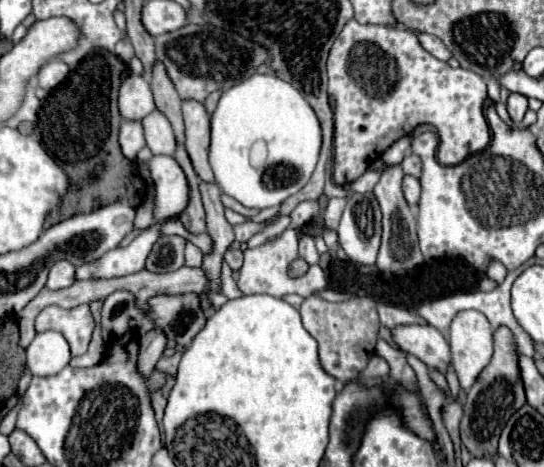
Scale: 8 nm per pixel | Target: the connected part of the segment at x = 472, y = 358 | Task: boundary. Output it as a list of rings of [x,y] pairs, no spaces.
[[[461,310],[451,322],[449,346],[459,384],[469,390],[491,360],[493,328],[477,310]]]

